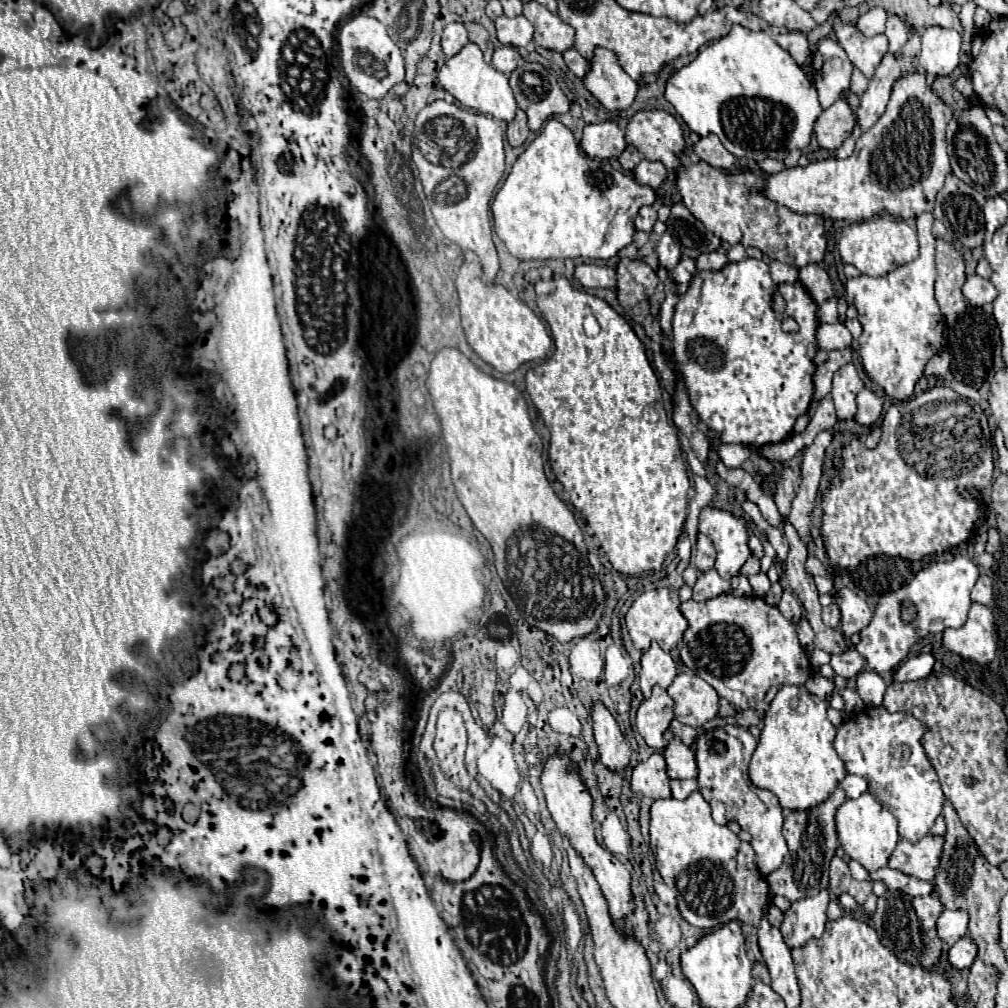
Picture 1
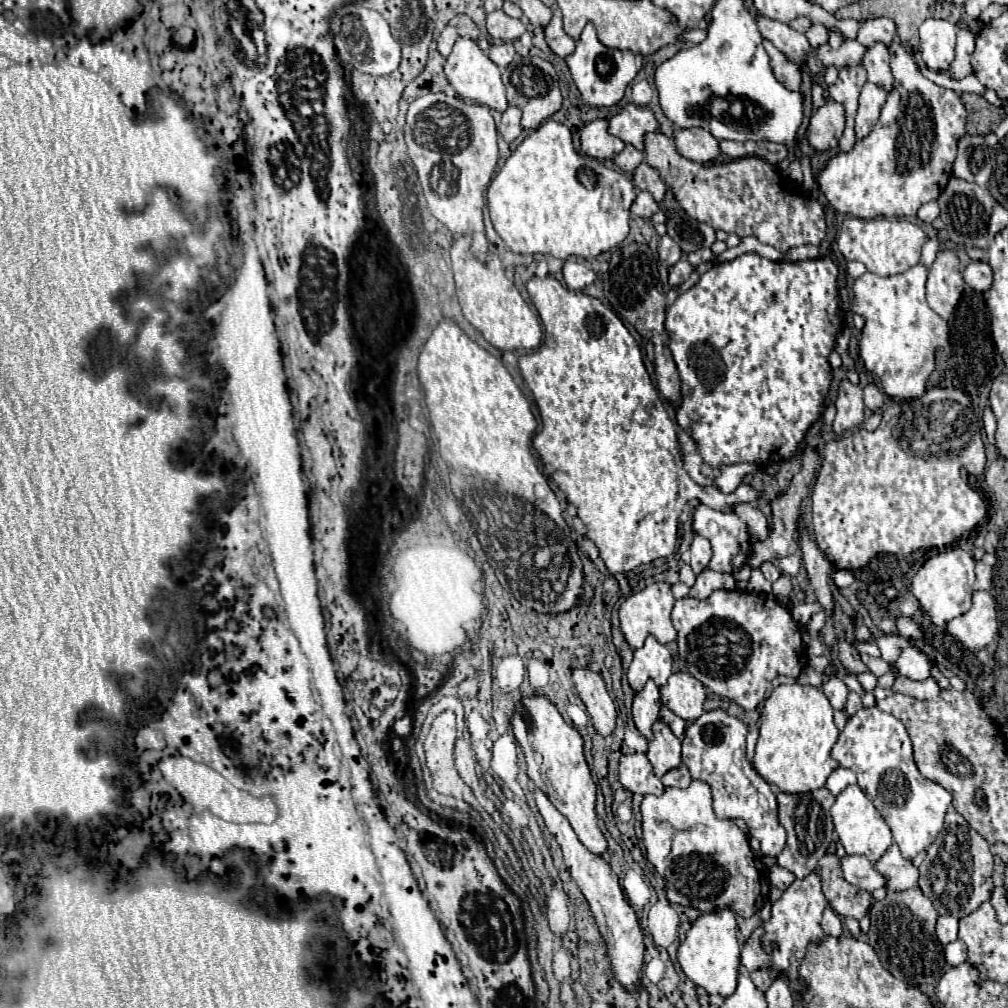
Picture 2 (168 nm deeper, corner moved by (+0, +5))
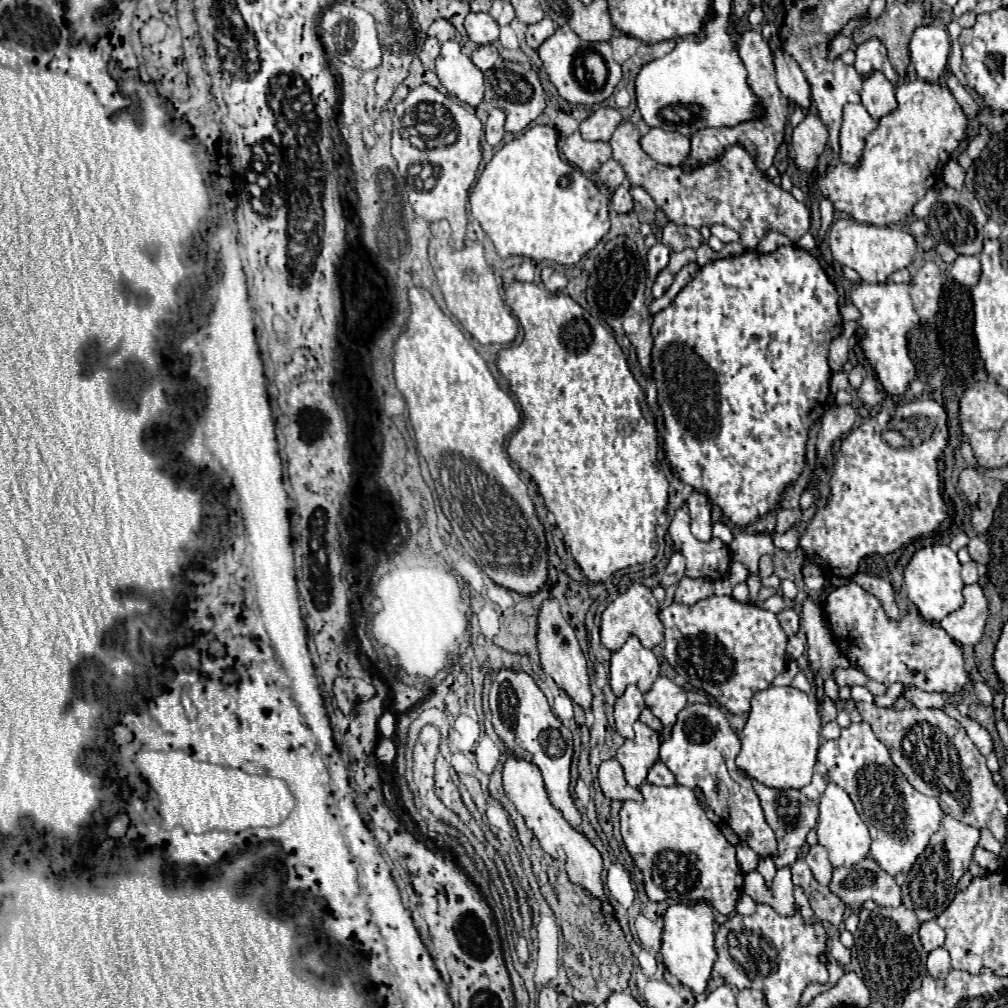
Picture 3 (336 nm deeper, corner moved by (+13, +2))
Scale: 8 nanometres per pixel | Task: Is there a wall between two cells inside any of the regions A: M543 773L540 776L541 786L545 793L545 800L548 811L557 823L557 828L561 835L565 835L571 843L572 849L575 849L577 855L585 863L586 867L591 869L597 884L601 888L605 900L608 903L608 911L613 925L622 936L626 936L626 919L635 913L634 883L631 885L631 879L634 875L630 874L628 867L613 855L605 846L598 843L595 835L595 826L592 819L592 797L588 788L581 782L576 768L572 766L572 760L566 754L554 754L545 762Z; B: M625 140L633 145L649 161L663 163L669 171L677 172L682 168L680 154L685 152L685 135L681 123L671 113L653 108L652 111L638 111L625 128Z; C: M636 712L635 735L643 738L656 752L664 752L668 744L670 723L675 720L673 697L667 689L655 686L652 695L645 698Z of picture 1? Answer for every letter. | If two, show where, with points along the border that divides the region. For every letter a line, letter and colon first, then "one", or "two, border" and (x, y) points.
A: one
B: one
C: one

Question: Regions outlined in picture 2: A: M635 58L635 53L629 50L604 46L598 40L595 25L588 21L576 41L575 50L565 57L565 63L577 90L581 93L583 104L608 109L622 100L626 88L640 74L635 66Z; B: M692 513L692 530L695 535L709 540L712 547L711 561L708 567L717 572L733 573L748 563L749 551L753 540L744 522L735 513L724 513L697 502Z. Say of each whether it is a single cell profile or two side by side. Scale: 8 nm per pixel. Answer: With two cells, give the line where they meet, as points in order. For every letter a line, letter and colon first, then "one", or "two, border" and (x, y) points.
A: one
B: one

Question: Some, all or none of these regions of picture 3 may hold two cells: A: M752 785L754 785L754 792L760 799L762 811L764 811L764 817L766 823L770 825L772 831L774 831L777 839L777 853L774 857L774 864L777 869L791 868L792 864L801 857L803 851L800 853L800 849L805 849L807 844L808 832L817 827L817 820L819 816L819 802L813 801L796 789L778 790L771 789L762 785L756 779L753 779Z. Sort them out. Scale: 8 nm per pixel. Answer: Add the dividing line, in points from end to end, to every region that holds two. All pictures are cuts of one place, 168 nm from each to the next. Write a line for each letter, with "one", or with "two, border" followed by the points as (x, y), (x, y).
A: one

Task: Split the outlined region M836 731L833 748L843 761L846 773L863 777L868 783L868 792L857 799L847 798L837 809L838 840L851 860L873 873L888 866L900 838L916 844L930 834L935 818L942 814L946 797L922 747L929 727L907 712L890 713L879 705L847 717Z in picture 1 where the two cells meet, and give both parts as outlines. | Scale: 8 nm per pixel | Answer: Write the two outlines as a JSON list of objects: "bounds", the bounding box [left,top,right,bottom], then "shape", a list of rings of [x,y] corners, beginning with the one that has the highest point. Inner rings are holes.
[{"bounds":[833,705,946,844],"shape":[[[879,705],[847,717],[836,731],[833,748],[843,761],[846,773],[867,781],[868,792],[896,817],[900,838],[916,844],[930,834],[935,818],[942,814],[946,797],[922,747],[925,732],[929,731],[926,723],[904,711],[890,713]]]},{"bounds":[835,792,900,873],"shape":[[[866,792],[857,799],[847,798],[837,809],[835,822],[840,846],[851,860],[861,863],[870,873],[888,866],[897,842],[900,841],[898,821],[874,799],[873,794]]]}]

